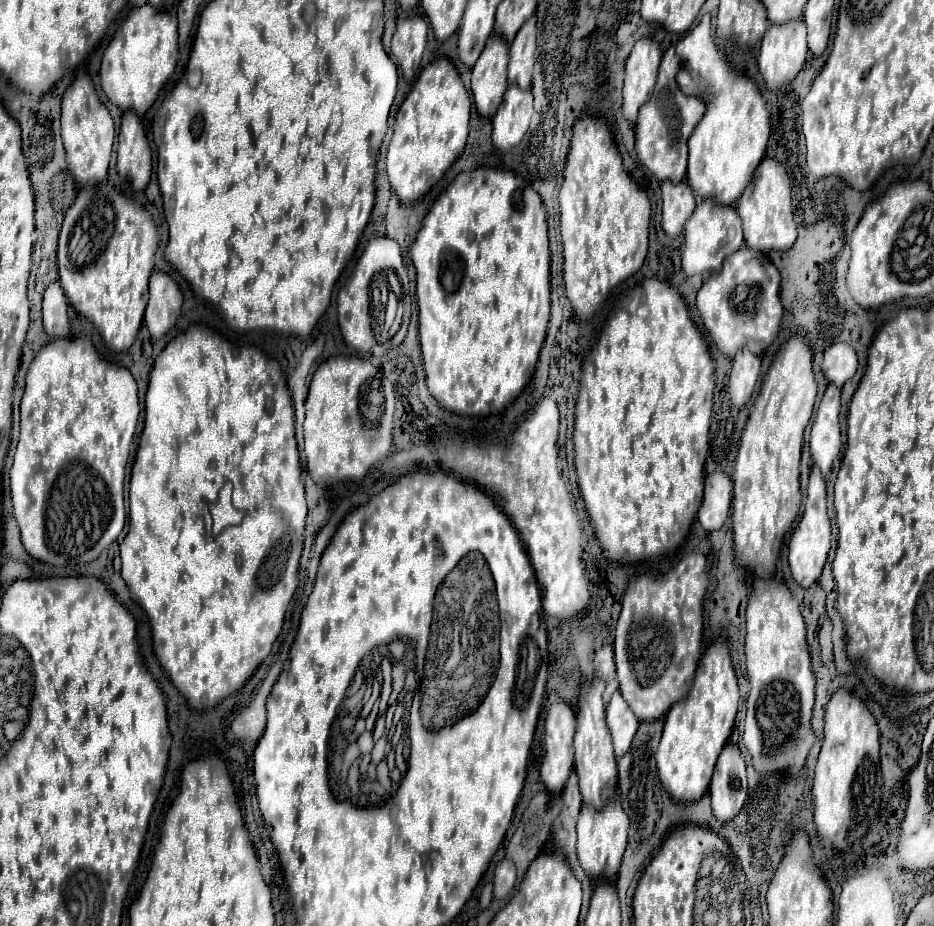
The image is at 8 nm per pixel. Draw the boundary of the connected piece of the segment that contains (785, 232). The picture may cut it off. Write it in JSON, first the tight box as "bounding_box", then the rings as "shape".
{"bounding_box":[737,157,797,251],"shape":[[[765,157],[753,173],[747,189],[737,201],[737,213],[743,221],[745,243],[755,251],[785,251],[793,245],[797,237],[797,225],[793,223],[793,205],[791,205],[791,185],[783,165],[775,159]]]}

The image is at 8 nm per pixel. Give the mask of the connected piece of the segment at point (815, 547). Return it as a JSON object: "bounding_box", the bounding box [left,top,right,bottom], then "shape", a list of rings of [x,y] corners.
{"bounding_box":[789,467,831,587],"shape":[[[813,467],[809,473],[807,489],[805,489],[805,511],[797,521],[797,527],[793,529],[789,539],[789,567],[791,567],[793,579],[801,587],[809,587],[819,579],[823,565],[827,561],[829,549],[831,549],[831,523],[827,517],[827,503],[825,503],[825,479],[821,471]]]}

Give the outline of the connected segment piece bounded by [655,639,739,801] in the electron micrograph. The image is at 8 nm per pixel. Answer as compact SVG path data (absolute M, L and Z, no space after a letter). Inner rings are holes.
M717 639L699 659L693 685L683 703L675 703L665 715L665 729L657 749L659 779L677 801L697 801L705 795L715 761L727 743L739 703L739 687L725 639Z

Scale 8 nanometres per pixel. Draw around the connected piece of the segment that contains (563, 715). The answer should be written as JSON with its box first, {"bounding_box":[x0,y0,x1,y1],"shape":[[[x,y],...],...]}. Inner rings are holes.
{"bounding_box":[539,701,575,793],"shape":[[[565,701],[553,703],[545,717],[545,755],[539,769],[543,783],[551,793],[563,791],[567,777],[573,769],[573,735],[575,711],[571,711]]]}

